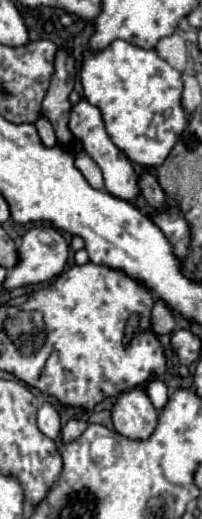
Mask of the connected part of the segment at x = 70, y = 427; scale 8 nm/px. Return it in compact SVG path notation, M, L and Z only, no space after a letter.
M69 420L65 424L65 428L61 430L61 442L67 444L67 442L77 440L83 434L83 430L85 430L85 422L83 420Z

